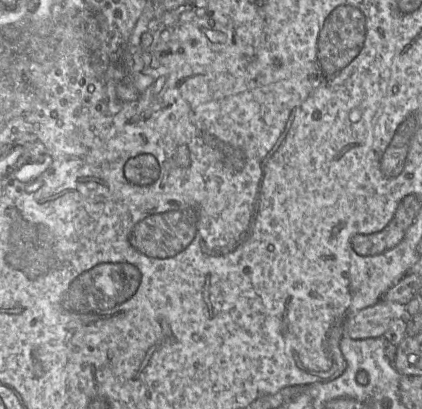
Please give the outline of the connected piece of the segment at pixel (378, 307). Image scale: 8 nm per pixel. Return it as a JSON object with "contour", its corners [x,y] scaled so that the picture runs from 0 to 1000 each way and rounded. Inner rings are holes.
{"contour":[[[900,731],[891,743],[836,765],[815,795],[813,822],[841,831],[908,824],[924,790],[943,775],[962,775],[960,748]]]}

